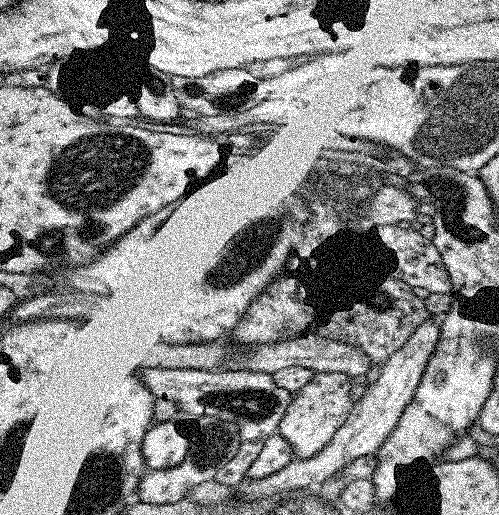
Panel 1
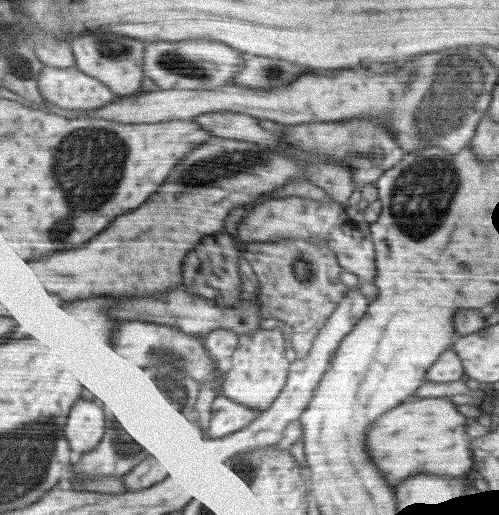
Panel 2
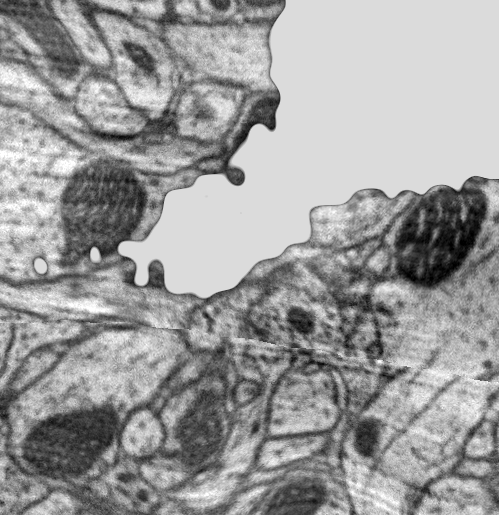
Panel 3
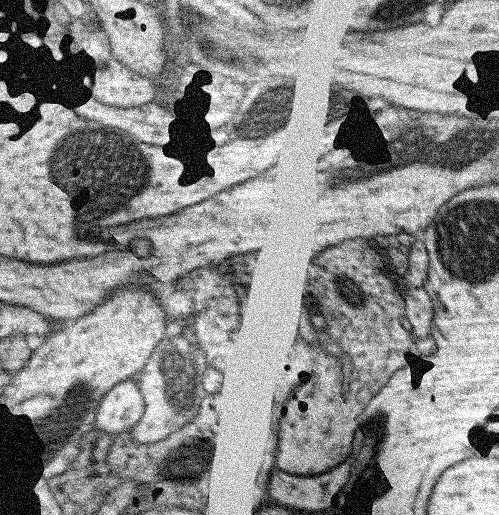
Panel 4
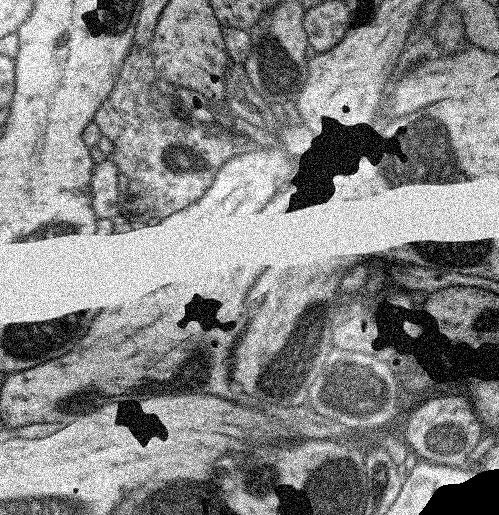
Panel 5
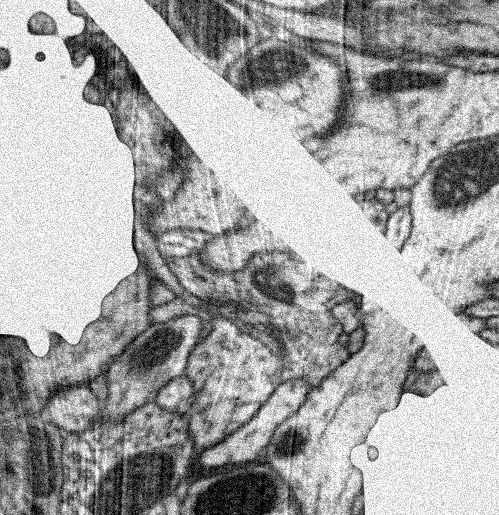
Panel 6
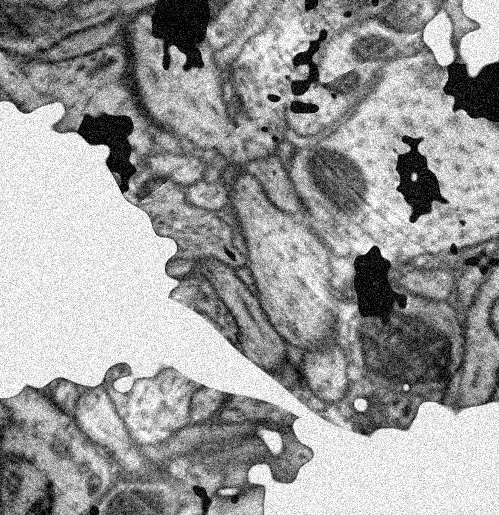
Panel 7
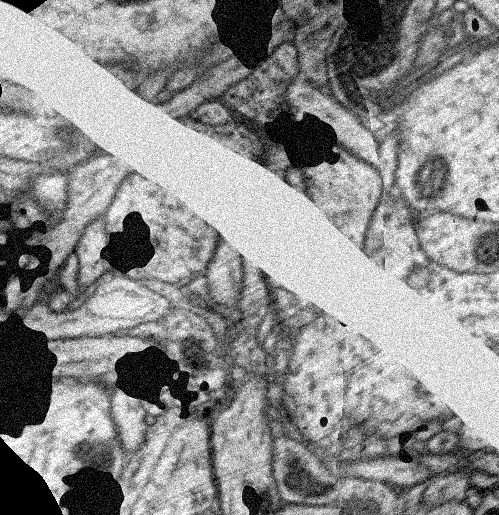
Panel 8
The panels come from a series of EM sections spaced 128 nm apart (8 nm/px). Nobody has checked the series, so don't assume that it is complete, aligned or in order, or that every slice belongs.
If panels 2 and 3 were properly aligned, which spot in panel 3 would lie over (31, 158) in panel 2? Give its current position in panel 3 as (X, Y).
(42, 195)

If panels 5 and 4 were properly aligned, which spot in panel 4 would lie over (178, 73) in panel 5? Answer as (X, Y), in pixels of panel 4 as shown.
(329, 355)

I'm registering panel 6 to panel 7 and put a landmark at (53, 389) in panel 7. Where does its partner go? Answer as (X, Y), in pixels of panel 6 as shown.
(347, 356)

